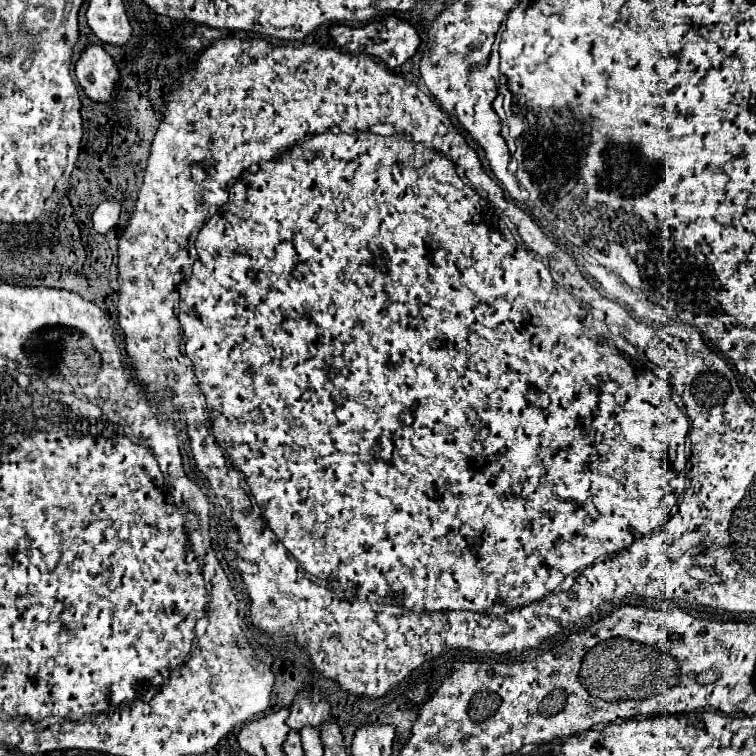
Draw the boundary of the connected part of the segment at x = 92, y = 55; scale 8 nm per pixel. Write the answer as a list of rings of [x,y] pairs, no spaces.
[[[90,43],[76,63],[76,79],[92,101],[110,101],[118,69],[102,45]]]

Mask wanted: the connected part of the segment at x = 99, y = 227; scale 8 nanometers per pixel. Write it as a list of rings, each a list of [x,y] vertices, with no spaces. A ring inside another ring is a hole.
[[[104,201],[96,207],[96,211],[92,213],[92,227],[96,233],[106,235],[118,221],[120,215],[120,205],[116,201]]]

